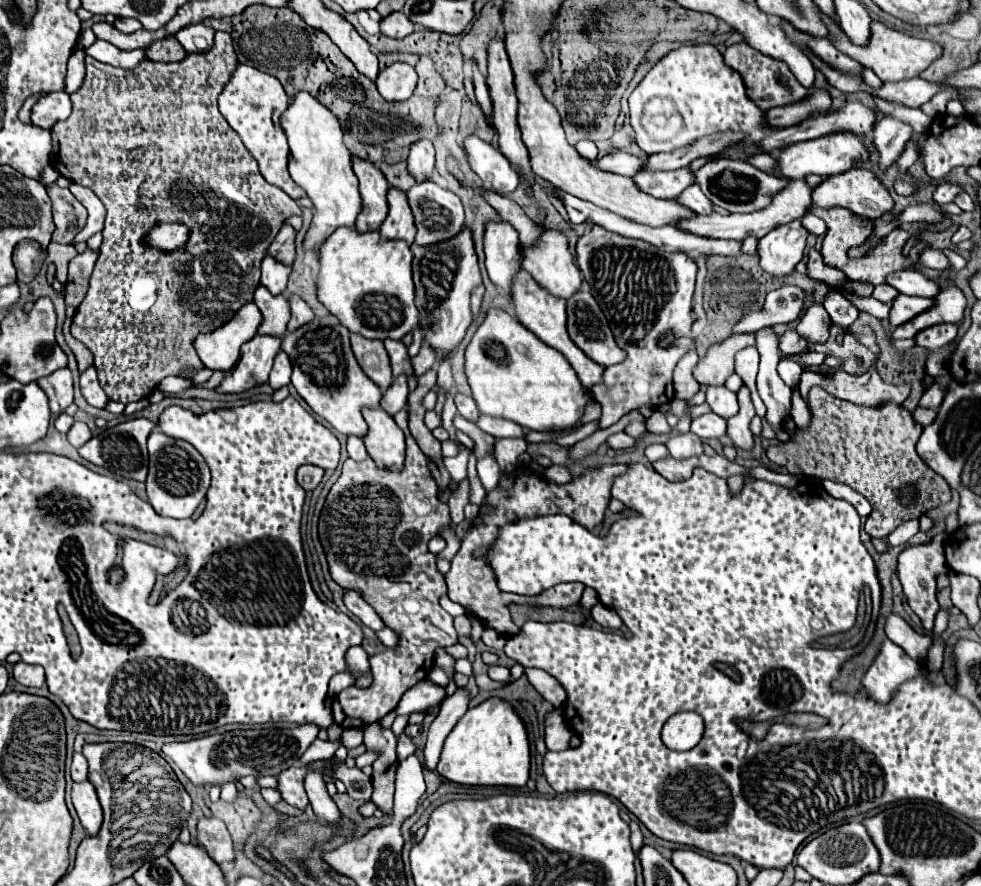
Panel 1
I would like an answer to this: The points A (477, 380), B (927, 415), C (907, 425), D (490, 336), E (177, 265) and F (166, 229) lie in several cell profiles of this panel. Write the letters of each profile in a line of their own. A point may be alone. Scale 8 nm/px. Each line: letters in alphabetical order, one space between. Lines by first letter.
A D
B
C
E
F

